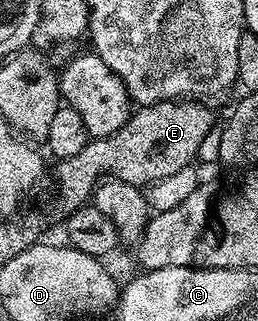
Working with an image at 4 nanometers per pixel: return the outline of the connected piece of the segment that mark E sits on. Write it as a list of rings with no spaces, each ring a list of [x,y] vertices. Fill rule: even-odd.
[[[177,100],[133,109],[118,132],[105,138],[92,138],[76,156],[59,159],[55,163],[56,182],[60,185],[56,202],[64,209],[63,213],[73,214],[85,205],[95,195],[102,176],[147,188],[189,166],[199,155],[202,140],[214,128],[212,114],[204,106],[207,105],[200,100]]]

